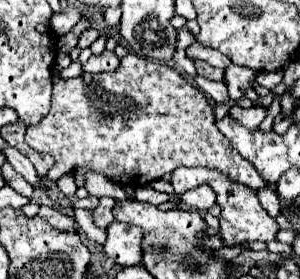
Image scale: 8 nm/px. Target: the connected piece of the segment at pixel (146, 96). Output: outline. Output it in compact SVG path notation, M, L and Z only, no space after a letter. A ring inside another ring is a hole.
M129 54L121 58L119 68L113 72L85 72L77 78L61 78L59 72L61 68L53 66L53 96L49 114L39 124L27 126L25 134L31 148L55 158L55 164L47 174L49 180L57 182L61 176L71 174L81 188L85 186L85 174L97 172L113 182L137 188L171 174L179 166L205 166L219 170L229 176L229 180L249 188L263 188L267 184L245 158L237 156L237 152L229 148L229 140L225 140L215 126L213 108L205 94L189 84L175 68Z

